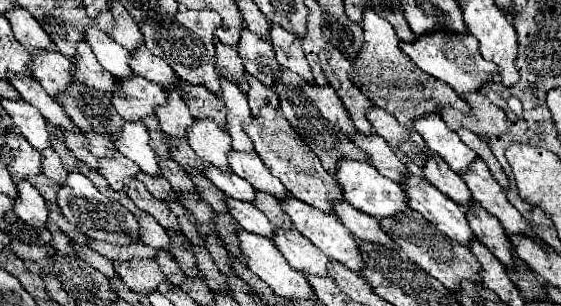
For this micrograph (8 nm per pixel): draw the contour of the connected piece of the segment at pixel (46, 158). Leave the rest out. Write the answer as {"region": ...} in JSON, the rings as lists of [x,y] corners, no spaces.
{"region":[[[54,149],[50,151],[42,151],[42,171],[46,177],[54,179],[56,183],[64,185],[68,179],[68,171],[62,165],[62,159],[58,157],[58,153]]]}

